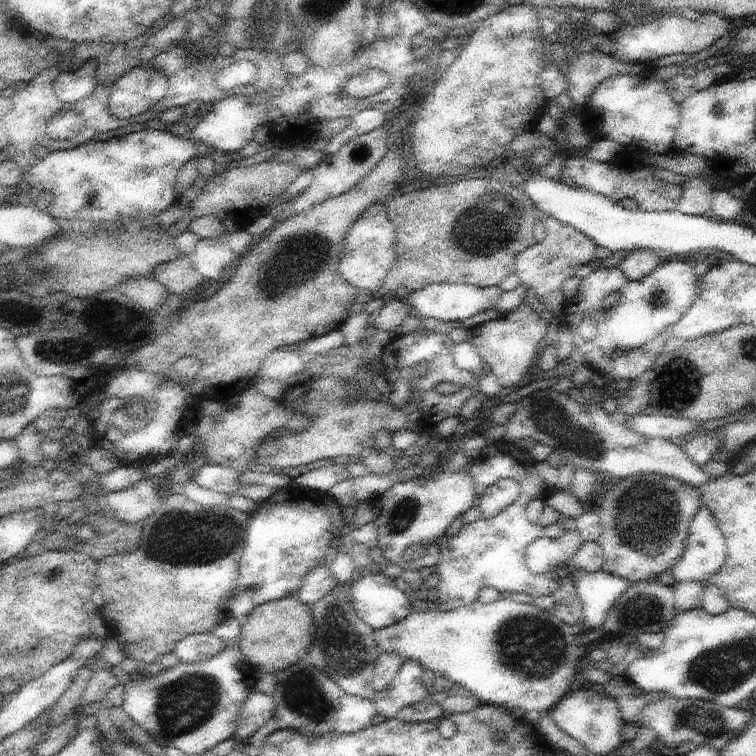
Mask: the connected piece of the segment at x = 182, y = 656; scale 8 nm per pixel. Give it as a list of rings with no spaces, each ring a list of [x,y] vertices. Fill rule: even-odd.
[[[194,633],[176,643],[175,656],[183,663],[200,663],[220,654],[228,643],[212,633]]]

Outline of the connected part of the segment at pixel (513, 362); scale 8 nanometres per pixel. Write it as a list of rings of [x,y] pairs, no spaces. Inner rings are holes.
[[[522,301],[518,308],[508,312],[507,316],[473,326],[469,329],[470,339],[480,358],[490,366],[502,386],[519,388],[516,386],[520,386],[522,378],[528,374],[549,325],[550,322],[540,316],[536,306]]]

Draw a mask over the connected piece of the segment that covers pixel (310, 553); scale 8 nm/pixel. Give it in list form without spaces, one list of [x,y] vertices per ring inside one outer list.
[[[298,484],[279,489],[250,513],[245,551],[239,560],[240,580],[229,605],[231,617],[241,625],[257,606],[276,599],[296,597],[307,574],[330,560],[333,542],[345,529],[342,506],[330,494]]]

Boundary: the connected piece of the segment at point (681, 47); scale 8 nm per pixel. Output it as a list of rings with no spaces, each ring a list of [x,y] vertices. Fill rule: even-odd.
[[[668,12],[667,15],[650,22],[638,22],[636,26],[628,25],[621,27],[612,34],[616,37],[614,49],[616,53],[613,57],[634,62],[653,62],[661,56],[668,54],[684,53],[694,55],[708,46],[712,46],[716,40],[720,40],[724,34],[728,34],[733,28],[732,20],[718,16],[716,13],[702,13],[699,20],[688,20],[681,16],[680,13]]]

